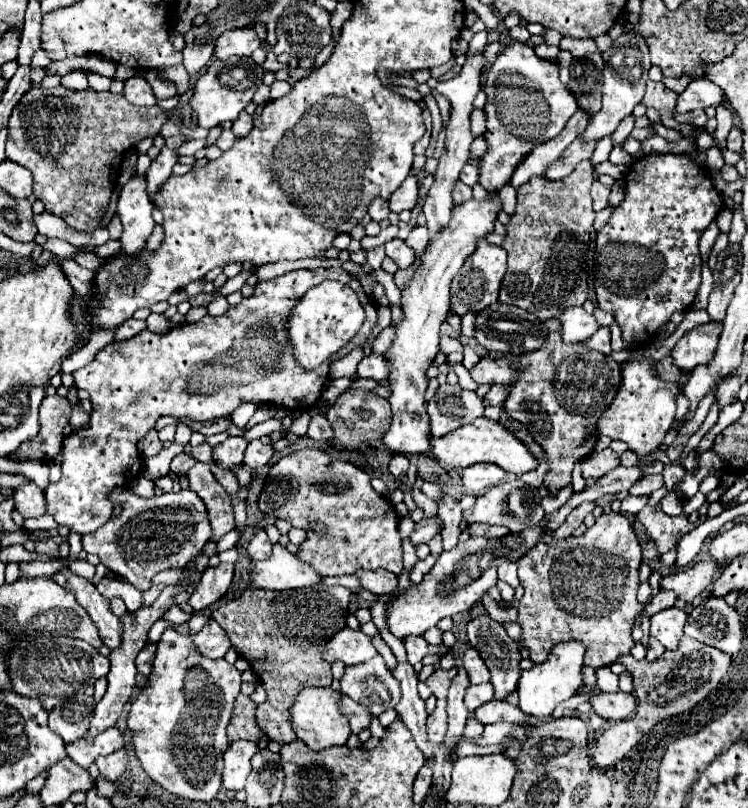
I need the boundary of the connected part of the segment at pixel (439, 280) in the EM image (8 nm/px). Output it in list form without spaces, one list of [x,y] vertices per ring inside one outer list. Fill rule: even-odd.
[[[489,196],[485,200],[467,200],[465,204],[453,204],[451,220],[437,236],[433,236],[419,258],[419,266],[409,278],[407,286],[401,290],[401,310],[403,320],[399,324],[391,324],[395,328],[395,338],[389,350],[383,354],[389,362],[389,404],[393,412],[393,420],[385,436],[381,438],[385,450],[389,454],[423,454],[427,452],[429,438],[429,416],[425,410],[425,390],[429,384],[427,368],[433,364],[439,352],[439,328],[449,314],[449,284],[453,276],[461,270],[467,256],[475,252],[477,240],[493,232],[497,214],[503,210],[503,204],[497,196]]]

